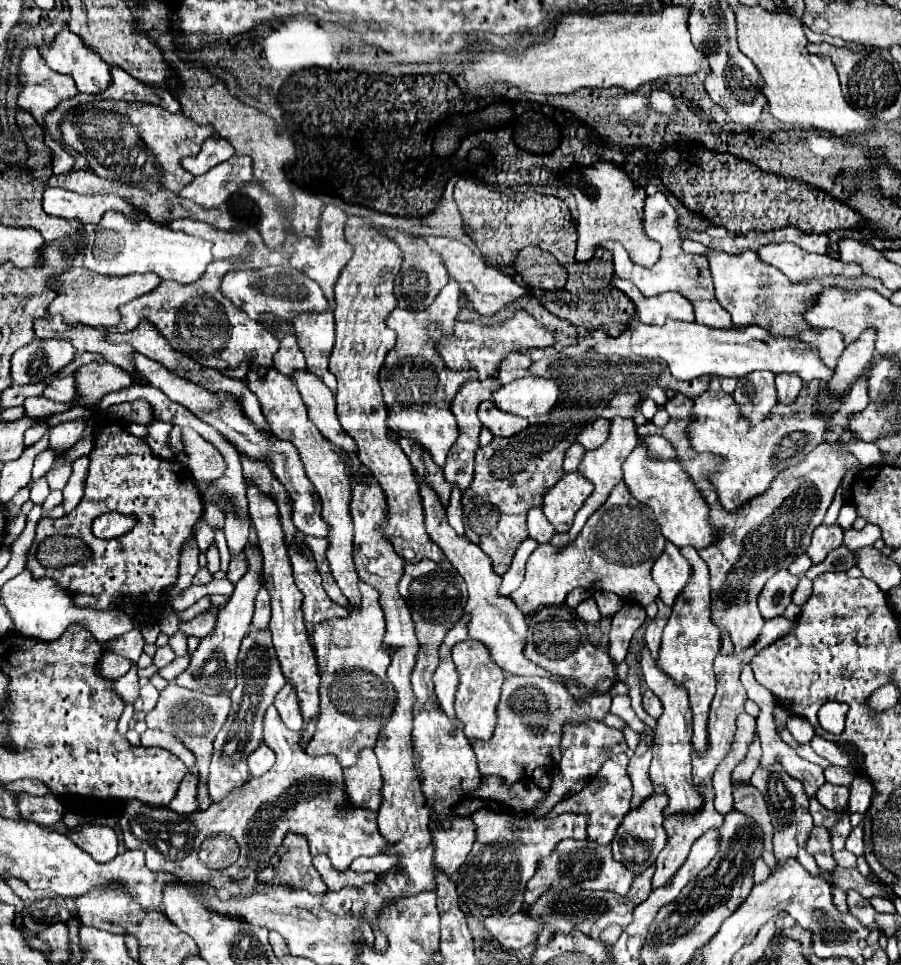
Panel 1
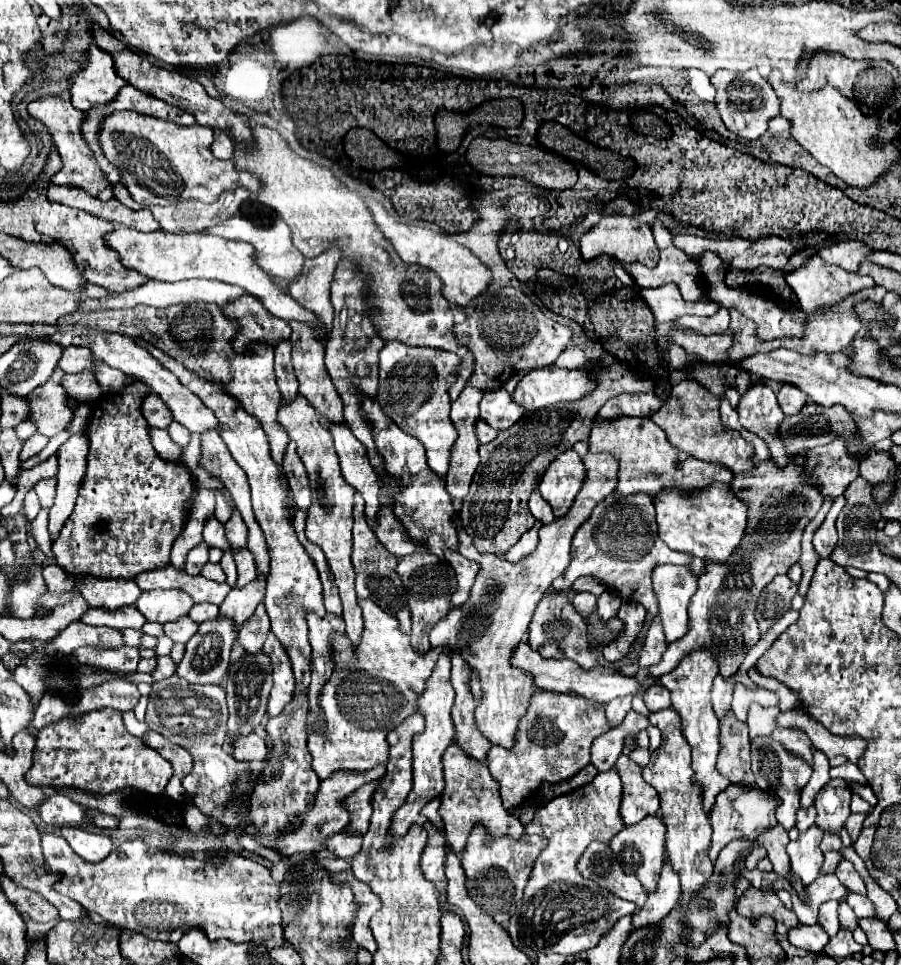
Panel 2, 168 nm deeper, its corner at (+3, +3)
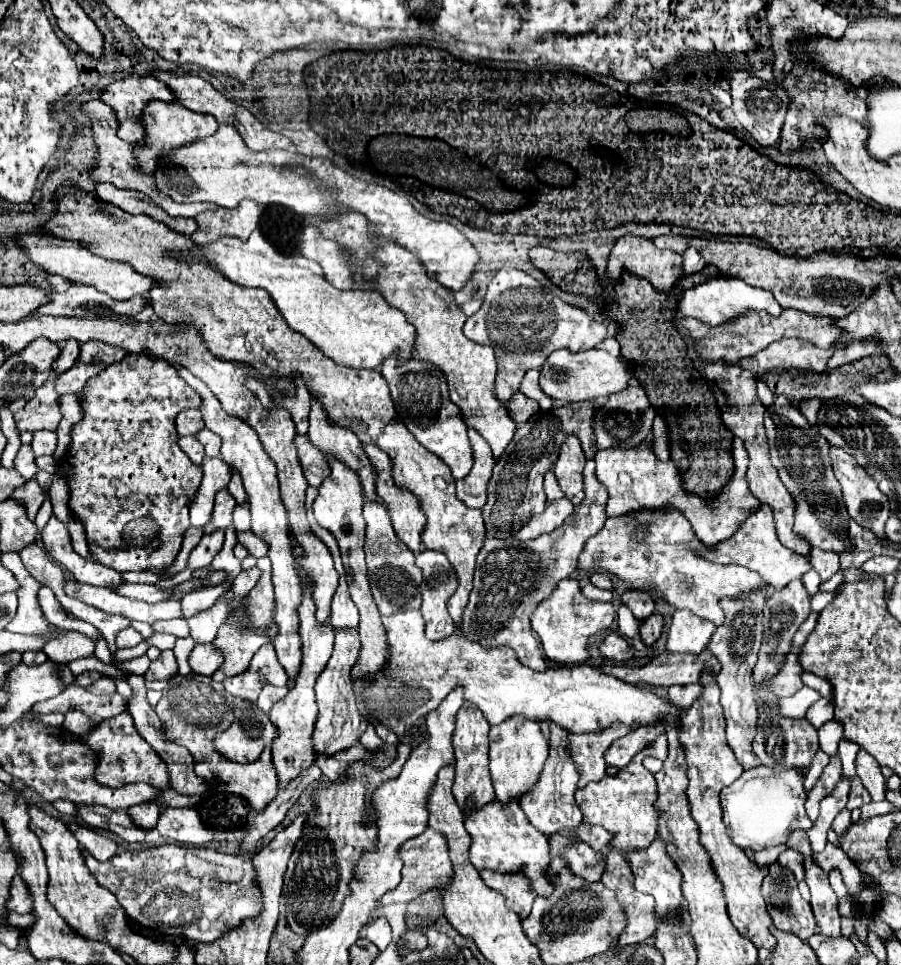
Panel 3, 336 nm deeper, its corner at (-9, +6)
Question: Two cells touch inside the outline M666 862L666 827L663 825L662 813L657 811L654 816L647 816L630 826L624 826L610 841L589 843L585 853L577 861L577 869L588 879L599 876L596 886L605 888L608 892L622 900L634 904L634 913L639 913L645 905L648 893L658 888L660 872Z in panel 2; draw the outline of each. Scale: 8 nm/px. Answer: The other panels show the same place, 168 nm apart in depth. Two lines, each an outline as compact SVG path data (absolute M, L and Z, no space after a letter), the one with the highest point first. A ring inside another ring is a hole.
M657 811L654 816L647 816L639 823L624 826L610 841L610 848L623 872L635 875L645 892L655 892L658 888L660 872L666 862L666 827L663 825L661 811Z
M589 843L585 853L577 861L577 869L588 879L591 879L590 876L599 876L599 880L595 882L596 886L607 889L615 897L633 903L634 913L639 913L645 905L648 892L645 892L635 875L623 872L611 851L610 843Z

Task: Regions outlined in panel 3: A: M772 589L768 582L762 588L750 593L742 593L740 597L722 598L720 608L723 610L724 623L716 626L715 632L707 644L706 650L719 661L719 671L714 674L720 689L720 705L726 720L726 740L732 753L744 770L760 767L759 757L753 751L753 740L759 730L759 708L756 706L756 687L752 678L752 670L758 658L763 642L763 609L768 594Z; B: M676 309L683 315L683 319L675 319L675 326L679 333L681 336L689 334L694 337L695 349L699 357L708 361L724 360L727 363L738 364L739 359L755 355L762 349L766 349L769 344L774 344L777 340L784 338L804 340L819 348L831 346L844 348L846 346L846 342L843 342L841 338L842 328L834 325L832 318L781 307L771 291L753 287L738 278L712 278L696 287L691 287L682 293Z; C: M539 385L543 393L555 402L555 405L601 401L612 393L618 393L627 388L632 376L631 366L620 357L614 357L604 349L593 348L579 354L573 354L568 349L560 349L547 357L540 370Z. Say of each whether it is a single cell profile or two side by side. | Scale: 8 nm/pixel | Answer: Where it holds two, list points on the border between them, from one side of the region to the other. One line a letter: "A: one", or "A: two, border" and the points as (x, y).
A: one
B: two, border (783, 307), (775, 315), (764, 310), (742, 312), (718, 325), (683, 317)
C: one

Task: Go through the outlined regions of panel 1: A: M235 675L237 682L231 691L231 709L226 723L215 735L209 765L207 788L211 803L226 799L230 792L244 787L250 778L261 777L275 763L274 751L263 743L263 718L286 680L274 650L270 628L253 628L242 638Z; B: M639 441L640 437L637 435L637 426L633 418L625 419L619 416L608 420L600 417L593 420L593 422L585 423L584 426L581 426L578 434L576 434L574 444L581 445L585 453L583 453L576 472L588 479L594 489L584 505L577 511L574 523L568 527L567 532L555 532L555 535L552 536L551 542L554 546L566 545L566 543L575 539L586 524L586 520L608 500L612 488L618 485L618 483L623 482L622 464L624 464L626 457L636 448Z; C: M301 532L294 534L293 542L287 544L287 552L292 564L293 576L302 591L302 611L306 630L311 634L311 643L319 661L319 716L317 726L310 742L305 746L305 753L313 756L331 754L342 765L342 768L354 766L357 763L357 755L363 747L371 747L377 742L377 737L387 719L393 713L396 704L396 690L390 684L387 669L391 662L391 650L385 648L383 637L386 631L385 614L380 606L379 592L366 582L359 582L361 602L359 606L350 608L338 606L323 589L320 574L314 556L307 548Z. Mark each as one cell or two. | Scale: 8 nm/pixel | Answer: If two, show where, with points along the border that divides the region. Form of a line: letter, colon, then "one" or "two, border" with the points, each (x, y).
A: two, border (262, 741), (246, 759), (246, 767), (251, 777)
B: two, border (610, 420), (605, 440), (599, 446), (585, 450)
C: two, border (349, 608), (344, 616), (329, 618), (318, 623), (310, 633)

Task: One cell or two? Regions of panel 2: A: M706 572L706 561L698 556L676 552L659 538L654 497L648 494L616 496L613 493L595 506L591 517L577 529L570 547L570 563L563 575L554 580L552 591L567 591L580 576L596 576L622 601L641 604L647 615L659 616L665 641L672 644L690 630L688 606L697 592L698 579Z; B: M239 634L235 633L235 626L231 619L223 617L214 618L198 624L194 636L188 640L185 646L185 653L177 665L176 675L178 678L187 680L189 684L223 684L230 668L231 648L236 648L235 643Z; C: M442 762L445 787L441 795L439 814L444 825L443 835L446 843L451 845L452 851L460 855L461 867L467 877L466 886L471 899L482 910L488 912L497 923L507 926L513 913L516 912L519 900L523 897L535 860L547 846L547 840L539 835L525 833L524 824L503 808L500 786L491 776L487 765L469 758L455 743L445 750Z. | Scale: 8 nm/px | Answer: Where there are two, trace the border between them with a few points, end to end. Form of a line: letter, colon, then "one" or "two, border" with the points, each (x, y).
A: two, border (698, 578), (685, 565), (658, 565), (651, 572), (658, 614)
B: one
C: two, border (524, 833), (516, 839), (508, 835), (488, 835), (477, 824), (468, 835), (460, 855)

